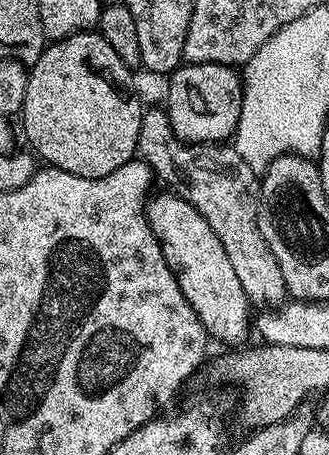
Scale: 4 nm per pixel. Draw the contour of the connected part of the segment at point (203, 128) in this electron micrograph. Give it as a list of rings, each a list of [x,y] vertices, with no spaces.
[[[189,64],[170,73],[165,111],[176,136],[188,144],[218,144],[234,137],[243,105],[243,77],[229,64]]]

